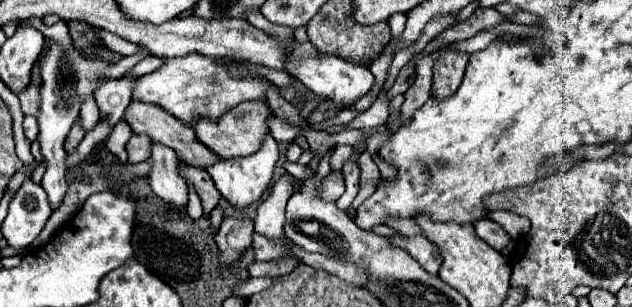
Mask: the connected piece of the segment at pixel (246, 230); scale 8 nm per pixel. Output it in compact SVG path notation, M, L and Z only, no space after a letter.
M225 217L215 241L221 249L221 261L231 265L239 259L241 251L245 251L251 245L253 237L253 221L249 217Z

